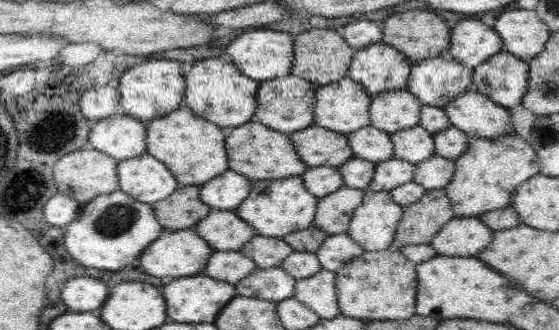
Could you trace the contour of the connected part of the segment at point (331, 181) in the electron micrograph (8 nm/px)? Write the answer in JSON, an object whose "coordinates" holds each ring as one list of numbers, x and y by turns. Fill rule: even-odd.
{"coordinates":[[335,166,310,167,300,176,303,178,306,190,318,198,325,197,344,186,343,176]]}

